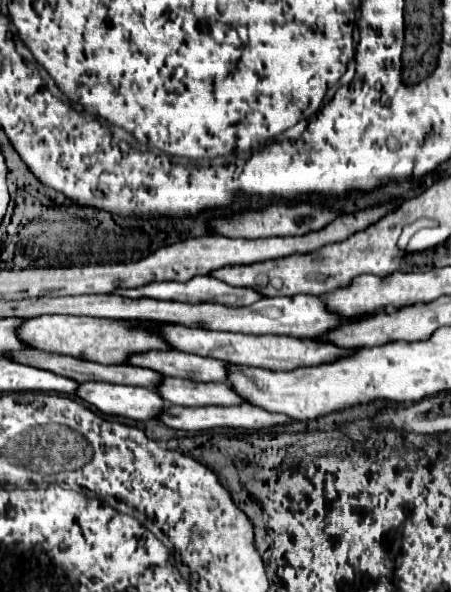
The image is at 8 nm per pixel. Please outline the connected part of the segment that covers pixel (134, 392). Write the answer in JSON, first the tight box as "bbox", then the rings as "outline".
{"bbox":[77,381,163,421],"outline":[[[85,381],[77,387],[77,397],[95,405],[105,415],[129,417],[135,421],[147,421],[161,413],[163,399],[145,387],[129,387],[115,383]]]}

